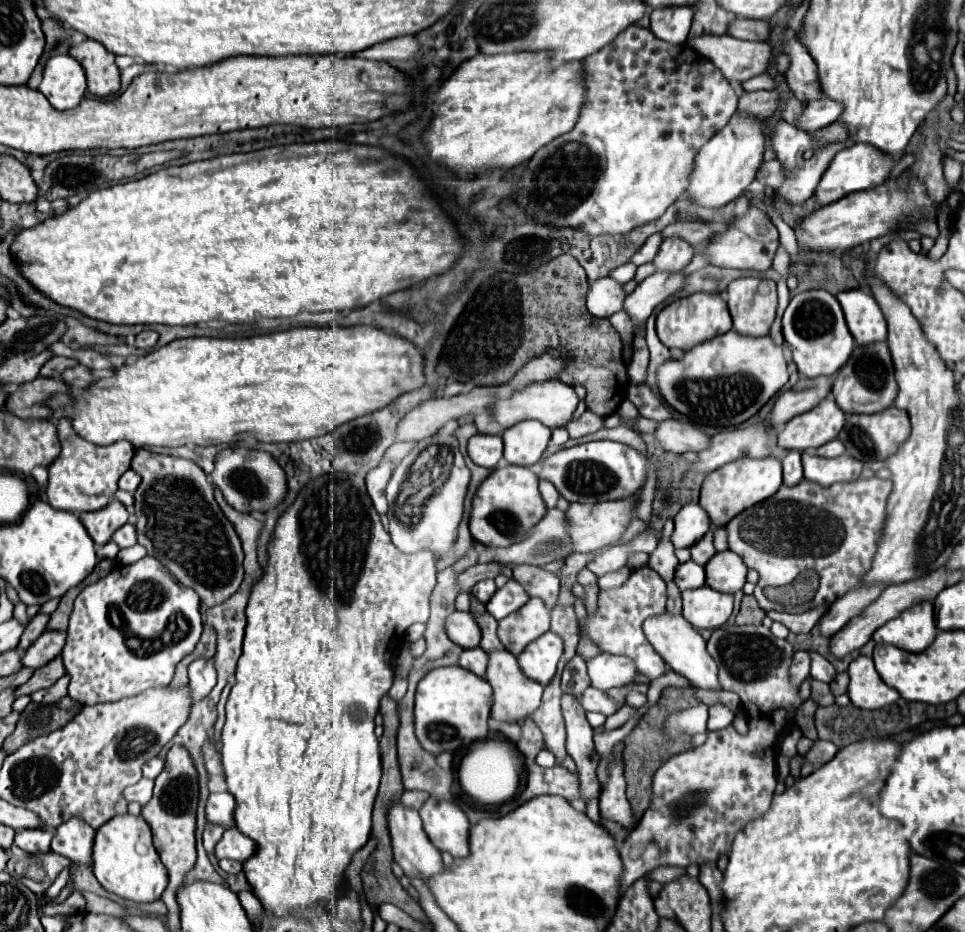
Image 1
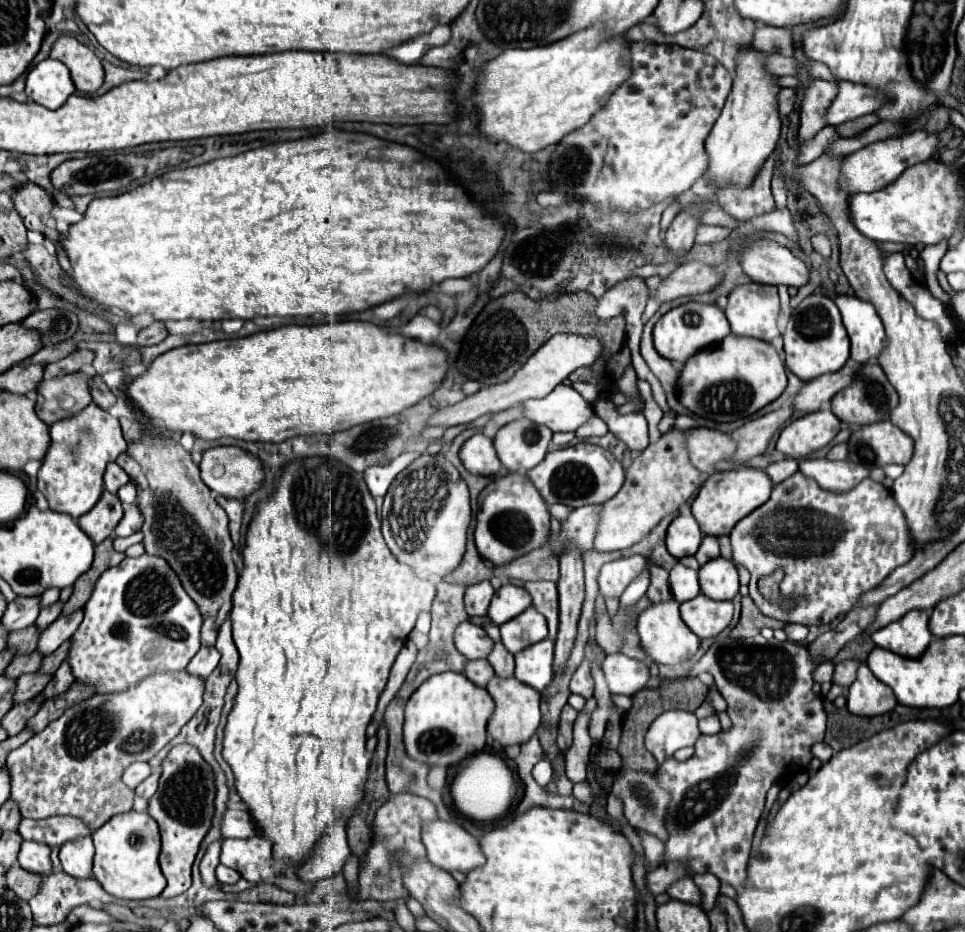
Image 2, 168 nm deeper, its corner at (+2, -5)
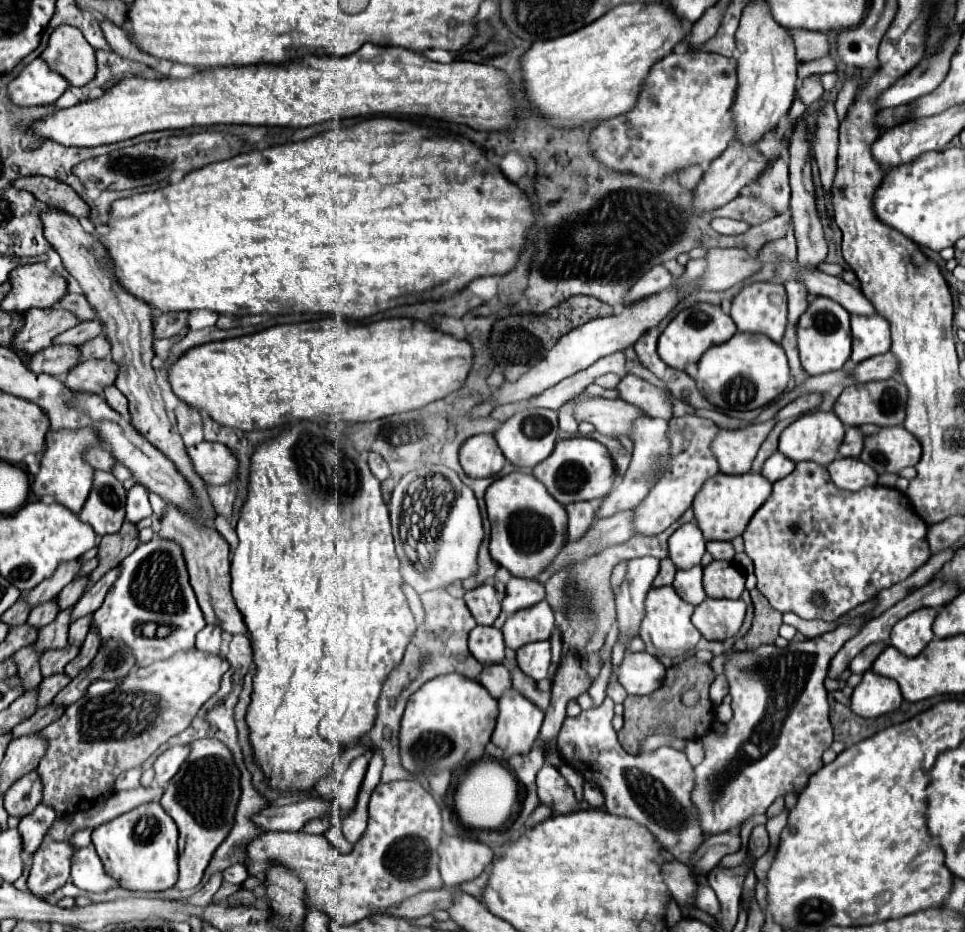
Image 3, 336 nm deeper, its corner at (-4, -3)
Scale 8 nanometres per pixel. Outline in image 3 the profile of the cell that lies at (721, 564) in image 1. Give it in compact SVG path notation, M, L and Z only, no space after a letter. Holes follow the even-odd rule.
M712 561L704 567L704 591L716 599L738 599L744 591L744 575L730 561Z

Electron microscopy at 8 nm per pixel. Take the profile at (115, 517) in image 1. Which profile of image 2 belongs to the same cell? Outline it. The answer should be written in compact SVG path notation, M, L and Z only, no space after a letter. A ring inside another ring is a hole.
M104 489L102 497L94 505L94 509L90 509L86 515L82 515L78 519L78 525L98 545L106 537L112 535L112 531L120 519L122 519L122 505L120 505L118 495Z

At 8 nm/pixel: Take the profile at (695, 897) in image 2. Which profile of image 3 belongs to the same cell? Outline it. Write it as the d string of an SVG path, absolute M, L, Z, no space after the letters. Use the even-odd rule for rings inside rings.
M698 885L696 897L694 897L694 905L710 915L716 915L720 911L720 903L716 899L716 893L712 891L710 885Z

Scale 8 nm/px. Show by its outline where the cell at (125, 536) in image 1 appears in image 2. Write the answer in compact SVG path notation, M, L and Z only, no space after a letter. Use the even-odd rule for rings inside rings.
M132 505L130 509L124 511L122 521L120 521L120 523L116 525L116 529L114 529L114 535L116 535L116 537L126 537L126 535L130 535L130 533L134 533L134 531L140 531L142 523L144 523L144 517L142 517L138 505Z

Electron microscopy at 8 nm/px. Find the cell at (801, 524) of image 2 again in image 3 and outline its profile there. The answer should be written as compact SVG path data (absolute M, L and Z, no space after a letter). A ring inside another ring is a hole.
M796 463L796 469L788 477L774 483L772 495L754 513L742 537L746 555L754 561L758 591L766 595L776 611L792 611L802 619L836 621L856 605L874 599L878 591L920 569L930 559L926 531L928 525L916 511L912 511L906 495L898 489L870 485L856 493L842 491L828 479L826 467L816 463ZM814 593L826 597L824 609L818 609L812 603Z

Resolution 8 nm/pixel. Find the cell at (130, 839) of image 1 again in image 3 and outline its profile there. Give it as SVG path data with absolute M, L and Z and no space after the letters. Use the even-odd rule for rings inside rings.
M144 803L92 831L92 843L106 869L120 887L130 891L166 891L178 879L178 829L160 803Z

